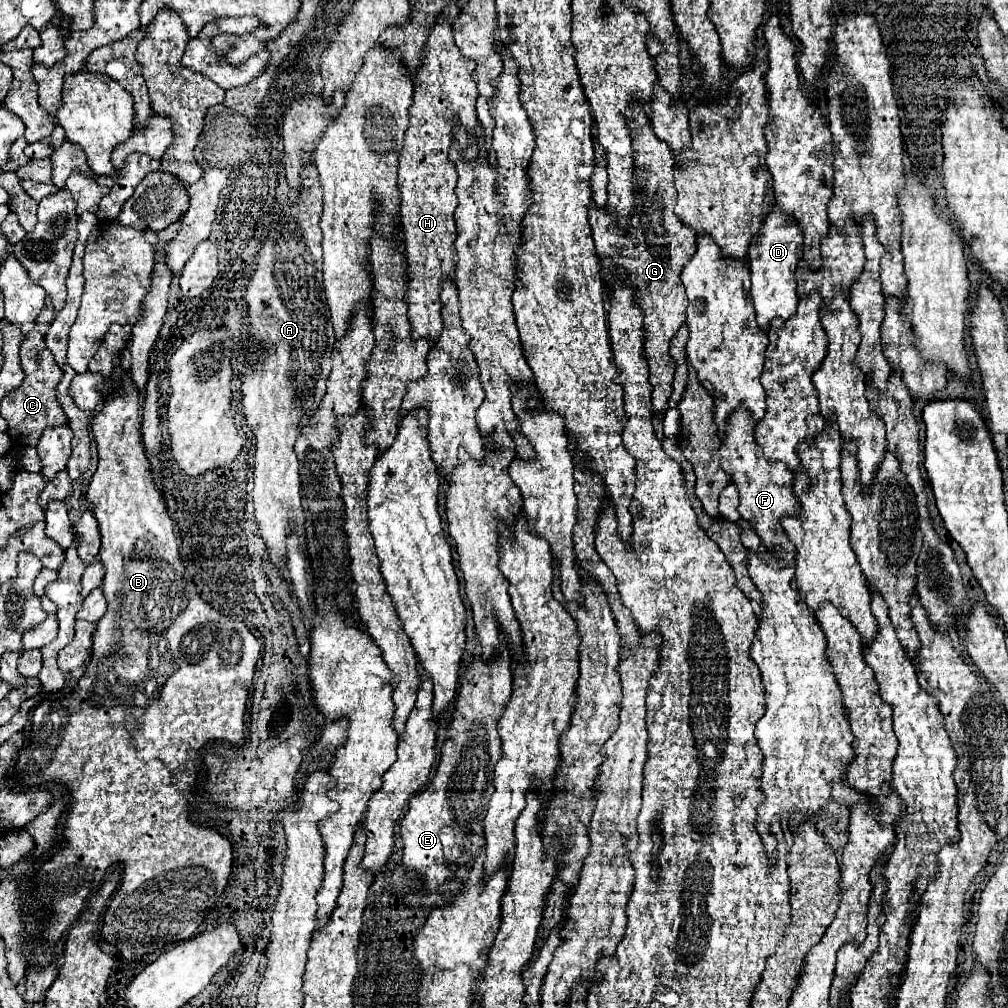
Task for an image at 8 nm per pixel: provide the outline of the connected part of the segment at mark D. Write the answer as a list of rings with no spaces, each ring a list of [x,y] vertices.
[[[773,205],[771,213],[765,217],[765,225],[759,235],[753,237],[749,247],[749,269],[751,269],[751,299],[757,313],[757,325],[761,331],[769,331],[773,319],[789,319],[797,311],[797,291],[795,291],[795,269],[803,259],[803,237],[799,225]]]

